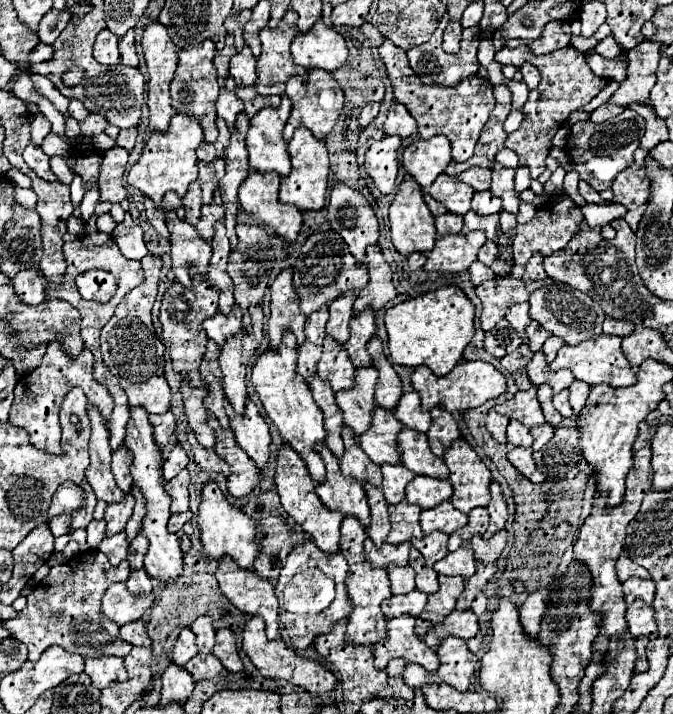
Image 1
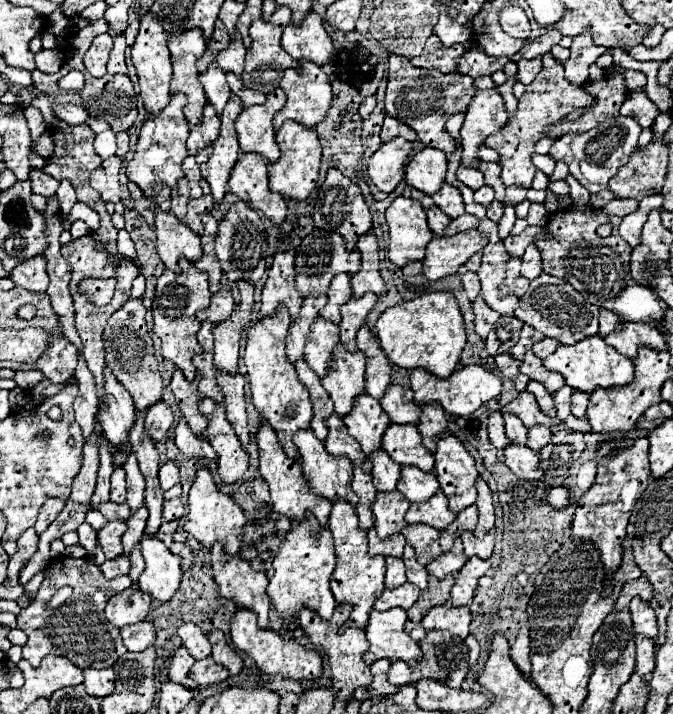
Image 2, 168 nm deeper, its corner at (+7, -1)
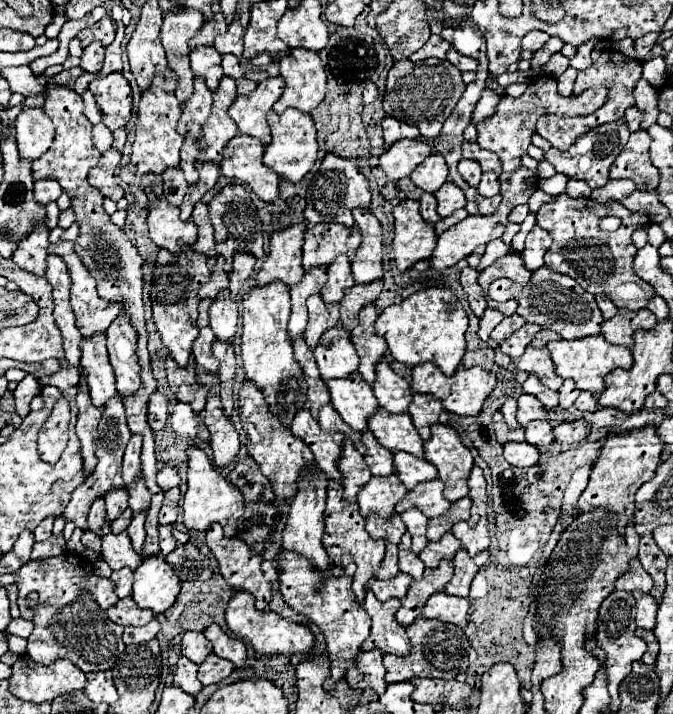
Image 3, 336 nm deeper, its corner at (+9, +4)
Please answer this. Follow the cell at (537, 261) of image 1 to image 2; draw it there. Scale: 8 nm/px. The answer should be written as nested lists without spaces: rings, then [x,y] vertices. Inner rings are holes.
[[[530,244],[522,256],[522,268],[520,268],[522,276],[528,280],[534,280],[536,276],[542,274],[542,258],[540,252],[536,248],[536,244]]]

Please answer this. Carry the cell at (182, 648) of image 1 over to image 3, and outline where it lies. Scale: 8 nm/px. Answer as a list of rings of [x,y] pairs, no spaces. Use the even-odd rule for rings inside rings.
[[[180,657],[178,665],[176,665],[176,673],[174,673],[174,685],[182,685],[182,689],[190,691],[192,695],[198,695],[198,691],[202,689],[202,683],[198,683],[196,677],[198,665],[192,663],[188,657]]]

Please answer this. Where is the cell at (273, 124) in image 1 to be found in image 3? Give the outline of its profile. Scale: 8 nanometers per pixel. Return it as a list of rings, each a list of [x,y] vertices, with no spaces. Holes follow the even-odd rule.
[[[274,77],[274,79],[262,81],[252,95],[238,95],[232,107],[228,109],[228,115],[238,125],[238,131],[244,135],[256,137],[264,145],[268,145],[272,135],[266,123],[266,115],[272,109],[272,105],[280,99],[282,91],[284,91],[284,79]]]

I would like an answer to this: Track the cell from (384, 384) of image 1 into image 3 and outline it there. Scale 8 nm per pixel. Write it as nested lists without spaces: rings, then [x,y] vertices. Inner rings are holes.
[[[372,303],[362,307],[360,309],[360,323],[350,333],[350,339],[360,355],[360,369],[358,371],[360,371],[362,379],[370,385],[374,385],[376,367],[388,349],[386,341],[382,337],[378,337],[374,331],[376,317],[378,317],[378,311]]]

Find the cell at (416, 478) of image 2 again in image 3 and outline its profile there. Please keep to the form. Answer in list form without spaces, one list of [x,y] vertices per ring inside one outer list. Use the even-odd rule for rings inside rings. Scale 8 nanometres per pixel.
[[[394,451],[394,465],[398,479],[406,485],[408,491],[412,491],[418,483],[438,477],[436,467],[432,463],[428,463],[426,459],[416,459],[414,455],[404,451]]]

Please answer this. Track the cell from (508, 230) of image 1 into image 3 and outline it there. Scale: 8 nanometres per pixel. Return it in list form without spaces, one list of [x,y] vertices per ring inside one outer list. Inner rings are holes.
[[[500,194],[486,199],[486,197],[478,197],[478,205],[480,205],[480,213],[482,215],[490,215],[496,207],[501,203],[502,196]]]

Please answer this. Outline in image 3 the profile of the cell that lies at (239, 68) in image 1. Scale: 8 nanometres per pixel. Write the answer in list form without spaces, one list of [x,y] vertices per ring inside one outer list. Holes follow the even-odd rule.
[[[234,17],[234,21],[230,23],[228,31],[224,35],[218,35],[214,39],[214,47],[222,53],[222,55],[234,55],[240,57],[242,55],[242,37],[244,37],[244,29],[238,21],[238,17]]]

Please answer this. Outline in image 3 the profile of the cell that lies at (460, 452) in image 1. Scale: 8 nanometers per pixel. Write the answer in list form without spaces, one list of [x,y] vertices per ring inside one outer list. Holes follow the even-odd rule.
[[[434,423],[432,437],[424,445],[424,455],[426,461],[438,469],[438,477],[444,483],[444,497],[448,501],[454,503],[468,495],[468,477],[474,461],[452,427]]]

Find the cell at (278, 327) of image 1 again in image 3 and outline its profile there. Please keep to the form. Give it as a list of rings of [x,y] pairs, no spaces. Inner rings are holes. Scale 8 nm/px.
[[[292,225],[284,231],[278,231],[270,239],[270,253],[258,271],[258,287],[266,287],[272,281],[282,281],[288,287],[296,285],[304,277],[302,269],[302,243],[304,243],[306,225]]]

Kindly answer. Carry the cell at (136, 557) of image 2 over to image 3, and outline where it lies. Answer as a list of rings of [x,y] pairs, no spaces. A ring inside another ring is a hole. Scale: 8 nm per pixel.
[[[146,513],[136,515],[130,523],[130,527],[126,529],[126,533],[132,539],[132,547],[136,553],[142,553],[142,545],[144,545],[144,519],[146,519]]]

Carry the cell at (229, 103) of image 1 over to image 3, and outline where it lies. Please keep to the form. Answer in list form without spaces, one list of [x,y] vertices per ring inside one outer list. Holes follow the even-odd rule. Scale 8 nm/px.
[[[196,47],[190,51],[194,75],[204,77],[210,91],[216,91],[222,79],[222,55],[214,47]]]

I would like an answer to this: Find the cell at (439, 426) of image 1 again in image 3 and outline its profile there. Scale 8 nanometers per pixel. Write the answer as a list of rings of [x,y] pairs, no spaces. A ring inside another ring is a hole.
[[[414,393],[408,413],[410,413],[420,437],[426,441],[426,435],[430,435],[430,425],[438,423],[438,415],[442,413],[442,401],[436,397],[430,397],[430,395]]]

